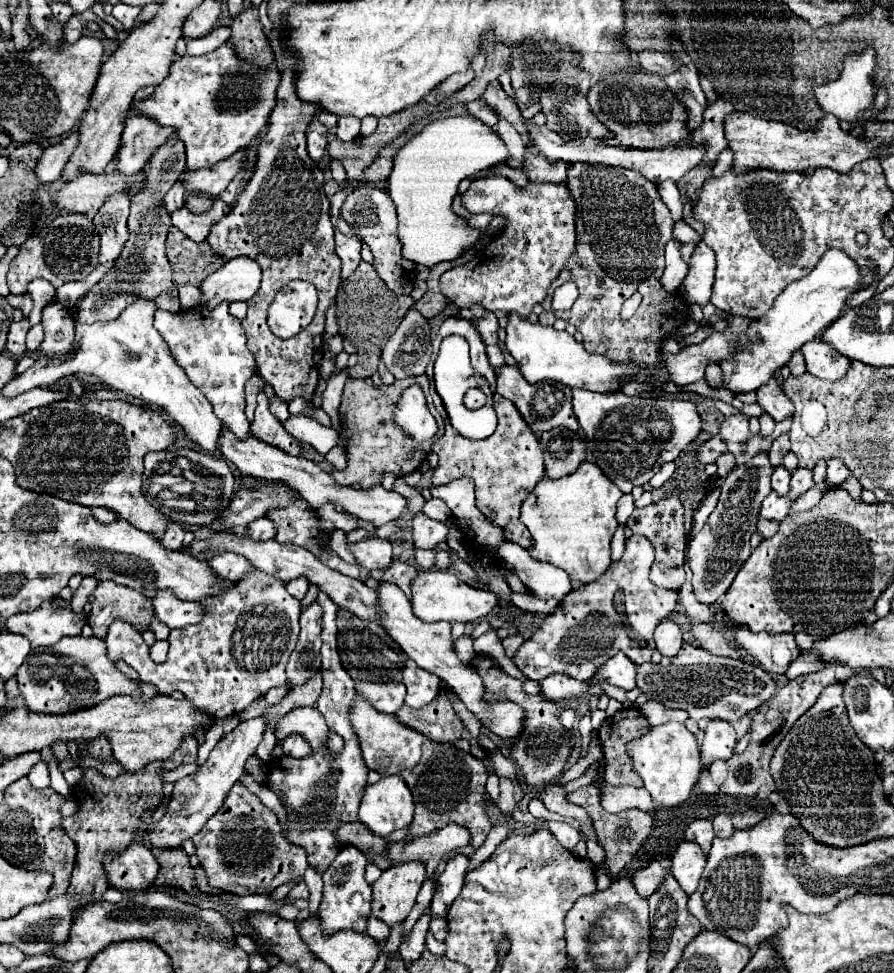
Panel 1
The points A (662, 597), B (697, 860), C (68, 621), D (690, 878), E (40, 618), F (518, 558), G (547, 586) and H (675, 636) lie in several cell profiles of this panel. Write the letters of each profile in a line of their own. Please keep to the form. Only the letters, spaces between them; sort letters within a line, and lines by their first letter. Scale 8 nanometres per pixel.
A
B D
C E
F G
H

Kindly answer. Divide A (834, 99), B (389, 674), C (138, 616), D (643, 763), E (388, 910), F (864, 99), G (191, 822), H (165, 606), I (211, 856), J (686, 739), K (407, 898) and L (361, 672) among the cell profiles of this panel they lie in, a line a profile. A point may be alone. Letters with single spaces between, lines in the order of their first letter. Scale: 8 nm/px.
A F
B L
C
D J
E K
G
H
I

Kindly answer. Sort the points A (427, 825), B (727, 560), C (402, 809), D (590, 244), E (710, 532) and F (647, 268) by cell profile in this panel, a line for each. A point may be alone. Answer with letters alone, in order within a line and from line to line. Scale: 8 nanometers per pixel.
A
B E
C
D F

